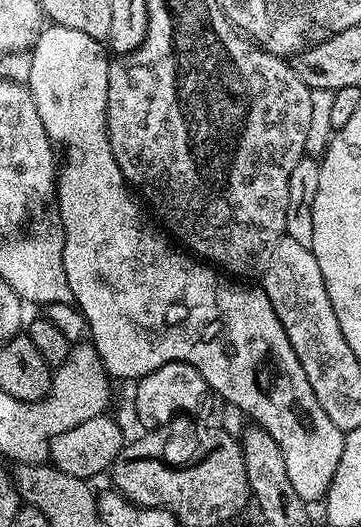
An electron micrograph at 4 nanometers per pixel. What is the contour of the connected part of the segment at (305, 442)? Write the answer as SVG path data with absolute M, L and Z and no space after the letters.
M46 25L38 35L29 56L30 72L26 83L32 93L32 101L36 101L36 113L40 113L40 121L48 133L50 142L61 150L62 147L66 150L66 156L63 159L61 156L60 170L56 175L56 204L58 203L58 215L62 218L60 230L62 232L62 252L64 253L64 273L68 277L71 298L82 310L82 316L86 318L89 338L104 365L106 374L115 380L137 381L148 373L160 369L160 365L165 363L192 365L204 377L204 381L210 386L210 390L215 396L219 395L220 398L227 399L232 406L239 407L246 415L251 415L254 418L251 420L266 430L272 437L272 441L276 441L276 445L280 445L280 453L284 453L284 465L288 468L288 477L292 480L296 494L307 505L314 505L317 499L318 502L325 500L326 491L333 481L336 467L340 465L340 455L344 453L345 434L339 427L332 425L328 413L324 413L324 409L320 409L320 401L316 401L316 397L312 393L312 385L308 385L308 377L304 377L304 365L300 365L300 357L296 357L296 349L292 349L292 341L288 341L288 333L284 333L284 325L280 325L280 317L276 317L276 309L272 309L272 301L268 301L266 292L262 290L261 286L245 287L242 284L245 282L227 277L221 270L215 269L205 261L199 261L193 254L187 253L177 246L170 247L171 240L161 230L158 232L146 220L146 215L142 212L143 204L139 202L135 192L131 190L125 177L122 176L120 165L116 165L116 157L112 153L112 145L108 141L106 110L108 109L110 59L107 48L96 37L88 37L88 33L79 33L76 29L64 29L64 25Z

